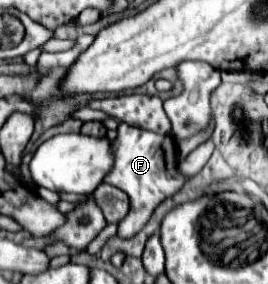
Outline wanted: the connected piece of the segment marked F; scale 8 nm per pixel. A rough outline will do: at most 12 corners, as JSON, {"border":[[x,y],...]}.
{"border":[[119,123],[105,183],[129,197],[119,237],[185,185],[171,135]]}

